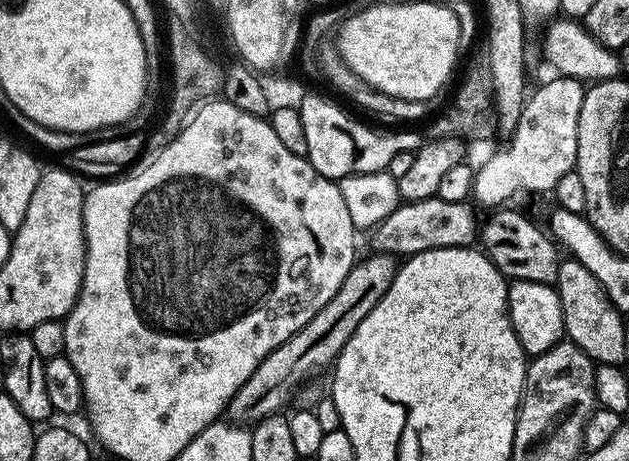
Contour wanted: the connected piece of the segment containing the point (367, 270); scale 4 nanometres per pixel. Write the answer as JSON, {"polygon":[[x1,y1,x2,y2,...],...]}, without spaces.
{"polygon":[[382,253,368,254,368,259,360,258,355,266,349,269,349,277,341,281,341,289,333,293,329,305,325,305,289,341,285,341,277,349,273,349,257,365,253,377,237,389,237,393,229,401,225,415,232,424,254,425,260,423,265,417,282,412,283,406,295,395,295,390,302,385,306,379,314,377,318,371,323,371,334,364,336,357,345,349,349,337,373,313,373,305,385,297,389,285,393,281,397,270,397,259,393,255]]}

